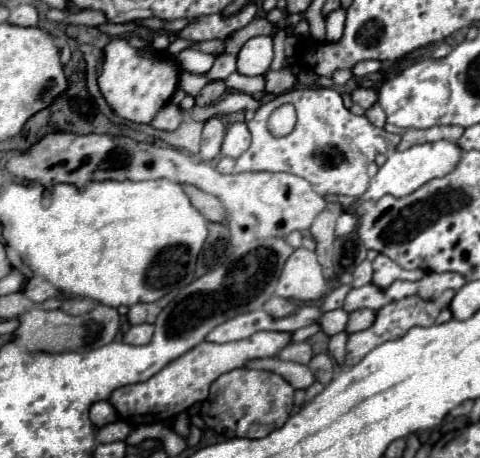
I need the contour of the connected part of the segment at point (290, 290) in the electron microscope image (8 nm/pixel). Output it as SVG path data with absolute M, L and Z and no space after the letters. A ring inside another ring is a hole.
M297 248L285 262L275 294L301 302L315 302L327 292L327 282L317 262L317 254Z

